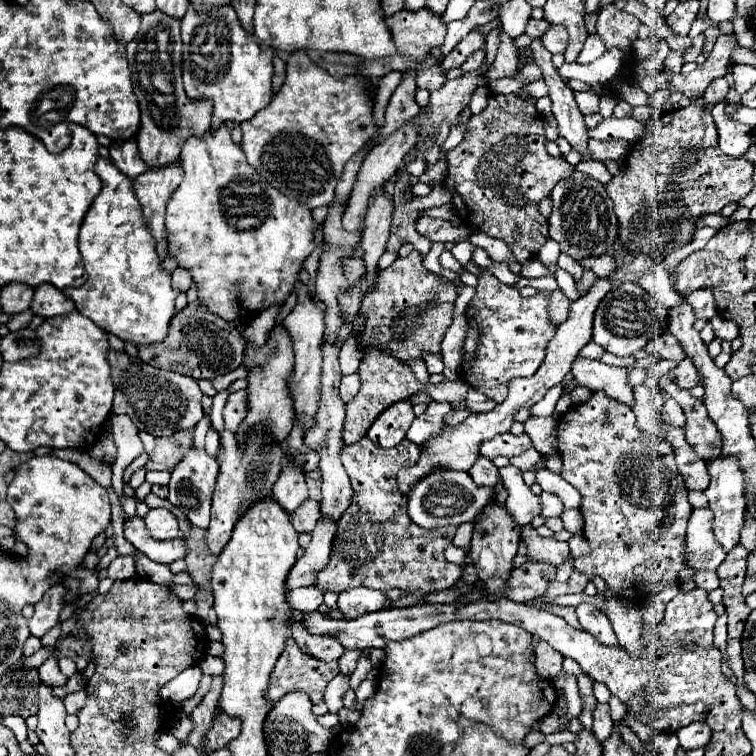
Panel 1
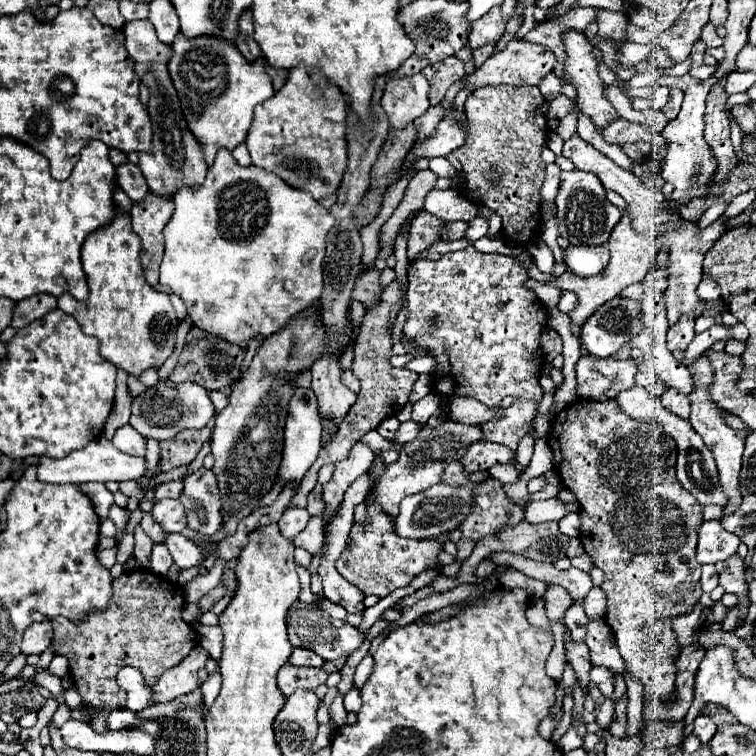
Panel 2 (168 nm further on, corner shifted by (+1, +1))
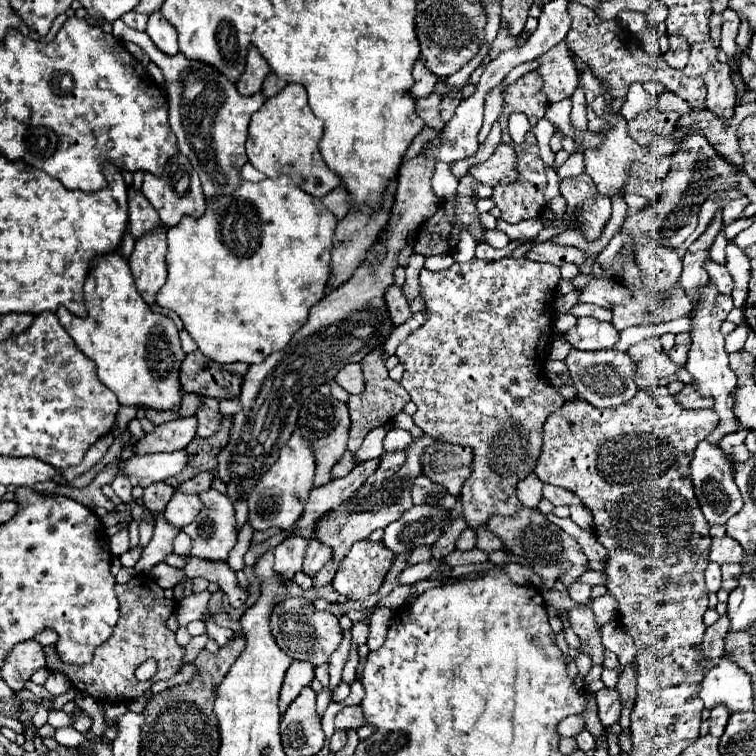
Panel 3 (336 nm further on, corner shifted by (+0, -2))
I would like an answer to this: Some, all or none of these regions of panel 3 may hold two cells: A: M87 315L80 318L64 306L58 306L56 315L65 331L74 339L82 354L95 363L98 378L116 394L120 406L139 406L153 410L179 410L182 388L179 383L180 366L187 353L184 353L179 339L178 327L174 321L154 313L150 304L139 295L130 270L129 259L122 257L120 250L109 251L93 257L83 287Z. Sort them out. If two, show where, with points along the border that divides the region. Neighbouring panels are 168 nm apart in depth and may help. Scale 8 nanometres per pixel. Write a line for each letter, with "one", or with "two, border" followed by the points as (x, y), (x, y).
A: one

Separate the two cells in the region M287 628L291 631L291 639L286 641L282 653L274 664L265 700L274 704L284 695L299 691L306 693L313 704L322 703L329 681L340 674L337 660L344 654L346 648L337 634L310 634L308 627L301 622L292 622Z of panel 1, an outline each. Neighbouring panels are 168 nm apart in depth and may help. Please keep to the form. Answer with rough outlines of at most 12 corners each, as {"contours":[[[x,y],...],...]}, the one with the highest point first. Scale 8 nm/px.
{"contours":[[[301,622],[287,628],[298,647],[335,661],[346,651],[337,634],[310,634]],[[286,641],[265,694],[274,704],[303,692],[324,702],[338,661],[323,661]]]}

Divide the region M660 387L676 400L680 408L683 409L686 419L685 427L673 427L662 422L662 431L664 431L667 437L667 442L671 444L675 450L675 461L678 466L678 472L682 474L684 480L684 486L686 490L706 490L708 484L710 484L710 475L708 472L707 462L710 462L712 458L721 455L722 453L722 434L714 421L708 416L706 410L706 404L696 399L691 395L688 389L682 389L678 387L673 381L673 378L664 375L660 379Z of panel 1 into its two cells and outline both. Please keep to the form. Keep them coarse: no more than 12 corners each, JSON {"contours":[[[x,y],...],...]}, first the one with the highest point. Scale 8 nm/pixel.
{"contours":[[[664,375],[660,387],[686,419],[685,439],[705,462],[722,453],[706,404]],[[661,425],[675,450],[686,490],[706,490],[708,466],[687,443],[684,429]]]}

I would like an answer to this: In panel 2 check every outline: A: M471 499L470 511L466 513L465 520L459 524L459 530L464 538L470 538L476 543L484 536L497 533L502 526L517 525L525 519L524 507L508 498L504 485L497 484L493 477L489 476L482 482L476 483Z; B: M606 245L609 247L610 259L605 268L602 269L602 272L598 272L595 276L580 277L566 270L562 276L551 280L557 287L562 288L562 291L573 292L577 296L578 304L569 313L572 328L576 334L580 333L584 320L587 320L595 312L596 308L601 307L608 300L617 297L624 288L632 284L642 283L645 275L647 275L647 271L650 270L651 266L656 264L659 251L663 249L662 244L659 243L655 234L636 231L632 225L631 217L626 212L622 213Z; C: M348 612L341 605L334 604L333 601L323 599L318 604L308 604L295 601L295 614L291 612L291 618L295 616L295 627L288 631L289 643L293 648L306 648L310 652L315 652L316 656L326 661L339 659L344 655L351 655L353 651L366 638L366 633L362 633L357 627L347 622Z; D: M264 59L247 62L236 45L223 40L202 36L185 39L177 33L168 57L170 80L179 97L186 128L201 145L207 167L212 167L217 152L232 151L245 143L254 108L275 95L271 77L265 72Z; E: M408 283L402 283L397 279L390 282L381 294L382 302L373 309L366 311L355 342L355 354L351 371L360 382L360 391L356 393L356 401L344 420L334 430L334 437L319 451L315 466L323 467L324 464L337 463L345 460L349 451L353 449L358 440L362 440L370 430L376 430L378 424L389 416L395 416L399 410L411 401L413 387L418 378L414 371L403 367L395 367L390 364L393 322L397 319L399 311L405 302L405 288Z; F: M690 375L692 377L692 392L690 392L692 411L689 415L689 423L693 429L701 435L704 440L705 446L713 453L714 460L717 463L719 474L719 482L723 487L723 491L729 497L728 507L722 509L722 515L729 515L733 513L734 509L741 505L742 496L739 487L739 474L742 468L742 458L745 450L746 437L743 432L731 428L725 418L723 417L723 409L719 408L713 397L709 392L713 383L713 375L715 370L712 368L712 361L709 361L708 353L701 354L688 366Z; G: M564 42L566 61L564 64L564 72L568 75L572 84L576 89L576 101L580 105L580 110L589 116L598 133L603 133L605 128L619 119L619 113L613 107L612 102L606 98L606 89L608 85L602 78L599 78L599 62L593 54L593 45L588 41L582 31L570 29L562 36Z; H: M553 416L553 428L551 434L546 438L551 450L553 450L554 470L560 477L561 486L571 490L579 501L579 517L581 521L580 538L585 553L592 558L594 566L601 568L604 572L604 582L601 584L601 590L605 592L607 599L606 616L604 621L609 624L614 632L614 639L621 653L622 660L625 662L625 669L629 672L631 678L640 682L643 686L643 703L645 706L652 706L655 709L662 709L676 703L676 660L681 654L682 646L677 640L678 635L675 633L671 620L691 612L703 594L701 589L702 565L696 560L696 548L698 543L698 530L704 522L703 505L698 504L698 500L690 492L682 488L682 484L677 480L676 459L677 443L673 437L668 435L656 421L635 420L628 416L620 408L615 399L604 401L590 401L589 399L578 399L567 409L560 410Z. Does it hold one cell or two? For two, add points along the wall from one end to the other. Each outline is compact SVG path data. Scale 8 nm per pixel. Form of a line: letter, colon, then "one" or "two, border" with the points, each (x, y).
A: one
B: one
C: two, border (318, 604), (333, 617), (346, 622)
D: one
E: one
F: one
G: one
H: one

